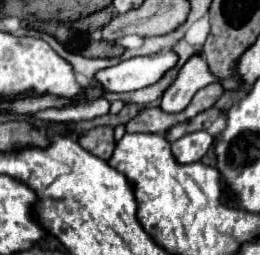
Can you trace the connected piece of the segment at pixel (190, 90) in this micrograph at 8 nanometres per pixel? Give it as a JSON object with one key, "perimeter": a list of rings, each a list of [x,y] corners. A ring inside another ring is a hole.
{"perimeter":[[[197,52],[181,66],[175,82],[165,90],[161,108],[165,112],[181,112],[191,102],[197,90],[213,82],[219,82],[219,78],[209,70],[203,54]]]}

